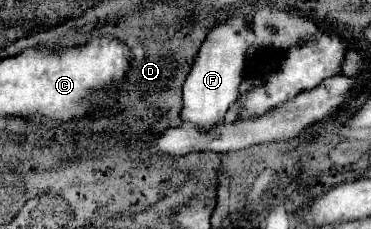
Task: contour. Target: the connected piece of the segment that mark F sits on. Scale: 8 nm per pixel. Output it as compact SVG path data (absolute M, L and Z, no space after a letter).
M232 17L210 31L184 83L184 121L192 123L194 127L210 127L210 123L224 119L228 107L238 99L238 85L244 73L244 55L248 49L248 33L250 31L244 17Z

